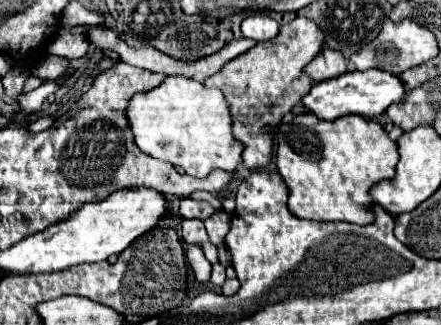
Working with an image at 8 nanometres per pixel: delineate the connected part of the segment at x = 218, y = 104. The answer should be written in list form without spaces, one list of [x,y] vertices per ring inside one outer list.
[[[169,76],[161,86],[135,94],[127,116],[135,142],[145,154],[181,166],[193,178],[207,178],[217,168],[233,174],[239,166],[243,142],[233,136],[229,104],[217,88],[205,88],[187,76]]]

